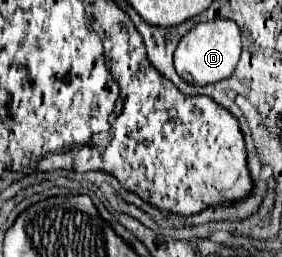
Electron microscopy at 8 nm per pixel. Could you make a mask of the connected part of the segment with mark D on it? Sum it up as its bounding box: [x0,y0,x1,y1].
[174,19,240,85]

